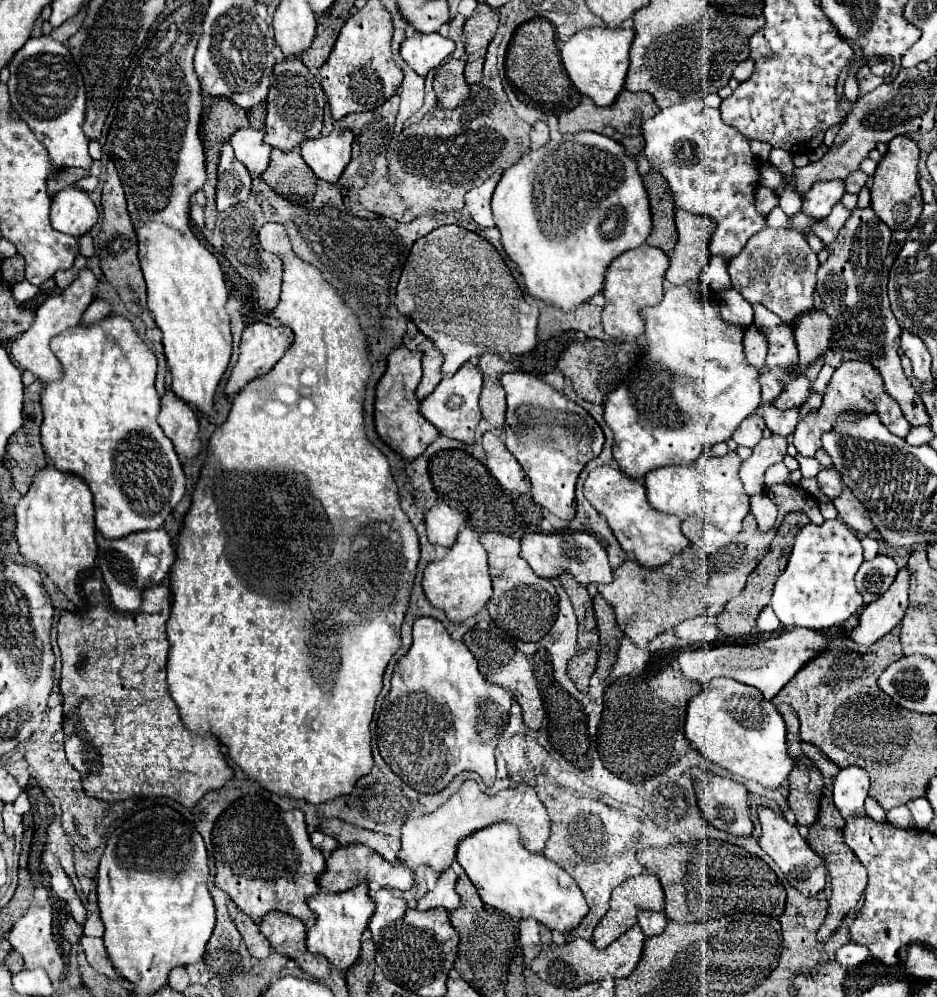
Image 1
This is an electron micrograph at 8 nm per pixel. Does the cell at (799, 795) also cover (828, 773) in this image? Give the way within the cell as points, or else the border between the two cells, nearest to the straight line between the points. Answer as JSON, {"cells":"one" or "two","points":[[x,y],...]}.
{"cells":"two","points":[[803,741],[802,752],[804,752],[807,759],[810,759],[818,767],[824,779],[819,816],[816,823],[809,827]]}

